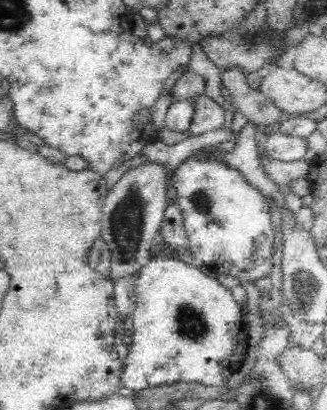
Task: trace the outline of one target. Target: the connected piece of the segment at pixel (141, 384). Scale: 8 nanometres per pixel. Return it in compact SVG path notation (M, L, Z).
M168 259L163 261L148 261L140 270L139 277L136 281L136 304L135 309L132 312L133 329L128 342L130 343L129 353L125 358L125 371L123 372L123 380L127 388L134 391L141 391L152 387L157 387L162 384L170 382L204 382L208 386L222 386L227 384L230 376L237 370L238 362L240 362L244 355L244 348L240 348L242 344L246 344L247 331L245 325L240 320L240 309L238 305L234 303L234 297L230 293L230 289L227 289L218 280L202 273L199 268L193 265L186 265L176 259Z

